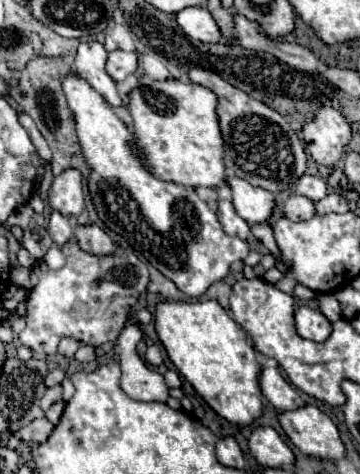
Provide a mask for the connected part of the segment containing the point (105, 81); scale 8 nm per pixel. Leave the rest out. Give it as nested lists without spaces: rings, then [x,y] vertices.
[[[95,39],[81,41],[77,47],[73,71],[77,75],[85,77],[107,99],[107,103],[121,105],[117,85],[105,71],[105,59],[107,59],[107,51],[99,41],[95,41]]]

